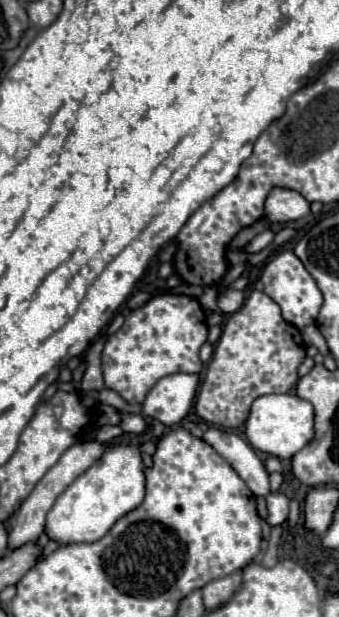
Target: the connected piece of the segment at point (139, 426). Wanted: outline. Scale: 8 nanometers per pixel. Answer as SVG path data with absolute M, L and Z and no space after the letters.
M122 412L122 424L120 428L124 432L132 432L132 434L142 434L146 428L148 428L148 422L140 416L140 414L128 414L128 412Z

